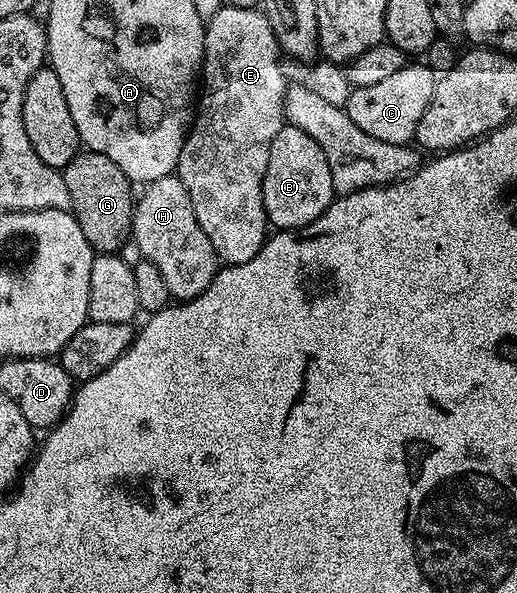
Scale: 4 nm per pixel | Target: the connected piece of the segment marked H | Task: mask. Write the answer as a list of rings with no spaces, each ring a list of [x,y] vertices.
[[[177,175],[164,176],[144,185],[145,192],[136,197],[133,210],[132,243],[137,243],[140,255],[151,261],[163,279],[174,301],[184,302],[203,294],[217,277],[219,261],[207,234],[191,210],[191,198],[187,198],[187,186]]]

